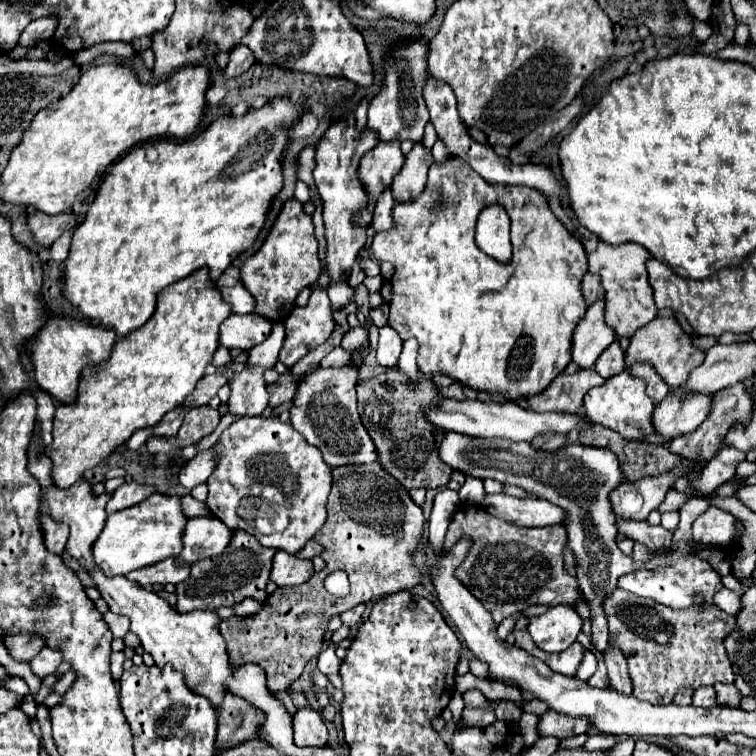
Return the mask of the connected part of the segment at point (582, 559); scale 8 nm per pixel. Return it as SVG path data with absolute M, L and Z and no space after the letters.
M448 432L440 446L440 458L466 476L476 476L482 480L492 478L504 484L520 486L536 498L544 498L568 512L568 520L564 524L568 530L568 542L576 554L578 582L590 608L592 644L598 654L604 654L604 648L608 646L608 620L602 604L614 588L610 574L622 574L638 568L638 564L620 552L614 542L618 532L616 520L612 520L614 512L608 504L608 492L622 482L616 456L606 448L584 448L580 444L558 448L556 452L540 452L530 444L508 444L508 440L484 440Z

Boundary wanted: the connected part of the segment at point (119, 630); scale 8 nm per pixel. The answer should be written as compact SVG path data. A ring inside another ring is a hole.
M106 612L104 614L104 620L108 622L108 626L110 626L110 630L112 630L112 634L114 634L114 638L122 638L128 630L130 630L130 620L128 620L128 616L122 616L122 614L114 614L114 612Z

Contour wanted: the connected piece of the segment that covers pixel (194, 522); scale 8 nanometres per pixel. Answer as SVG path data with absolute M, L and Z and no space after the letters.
M216 516L190 518L184 530L184 552L176 560L194 564L196 560L218 556L230 544L232 536L234 530Z

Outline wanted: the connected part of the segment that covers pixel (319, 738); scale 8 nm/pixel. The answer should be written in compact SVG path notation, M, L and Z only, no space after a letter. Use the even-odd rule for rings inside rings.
M300 708L294 718L294 742L296 746L326 746L328 744L328 728L314 708Z

